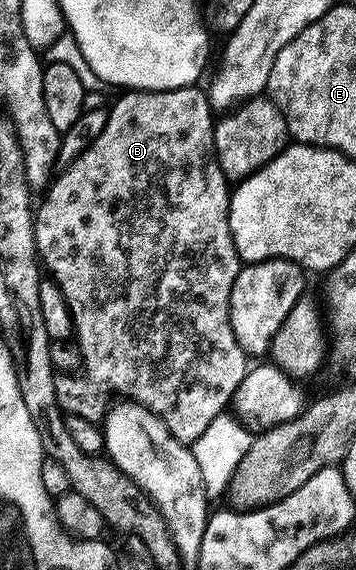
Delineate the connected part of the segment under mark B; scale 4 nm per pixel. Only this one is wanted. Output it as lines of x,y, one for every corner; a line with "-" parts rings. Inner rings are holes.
194,84
174,90
122,93
122,98
113,107
108,107
106,126
98,138
73,163
64,167
60,171
61,175
58,178
56,175
55,181
44,191
45,199
42,200
41,207
36,207
33,220
33,238
37,242
37,252
44,269
65,297
73,322
75,341
79,347
80,361
86,362
93,369
90,371
105,381
105,386
113,382
113,386
121,386
121,390
137,394
141,402
149,402
153,410
161,410
161,414
165,414
165,422
173,426
173,434
177,434
177,438
181,438
186,444
197,442
199,436
207,432
211,420
226,413
227,407
232,403
233,393
247,373
247,356
239,340
235,340
229,315
231,290
243,265
229,231
231,186
221,165
217,163
217,151
213,149
215,111
209,104
208,93
199,87
200,85

